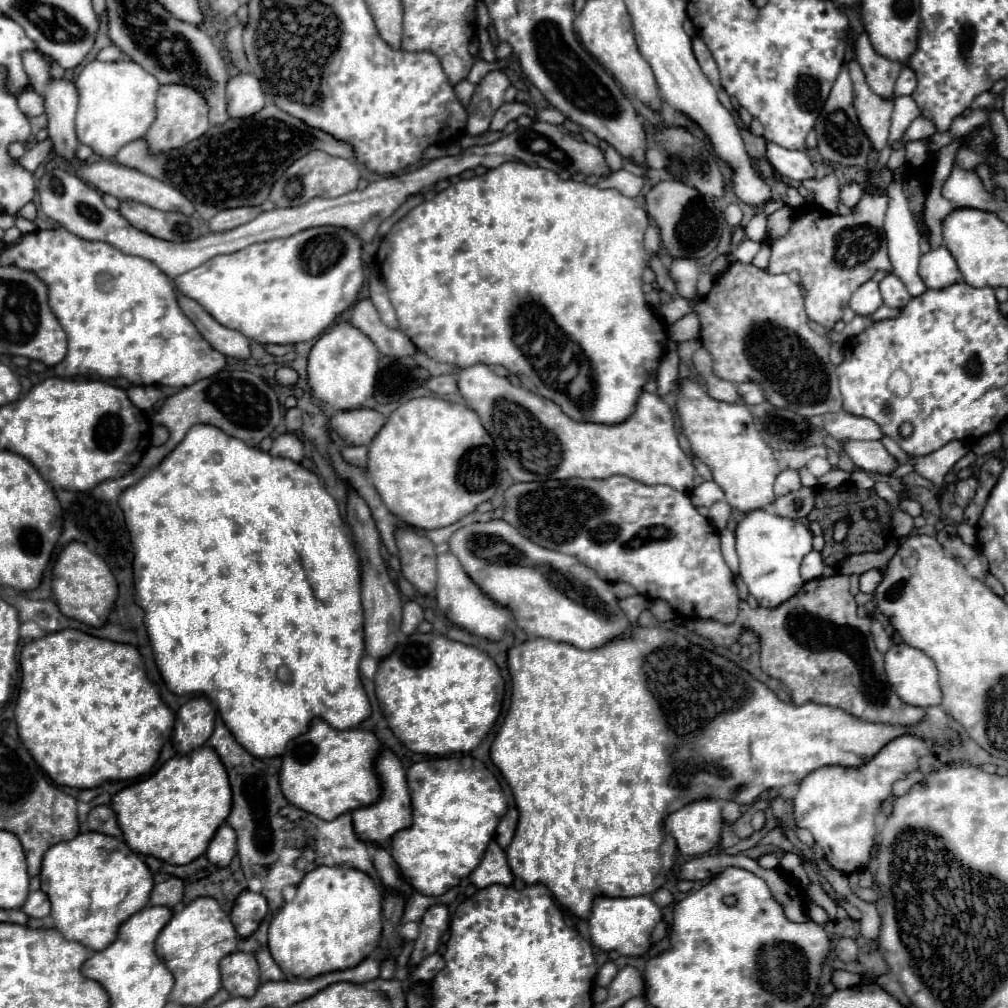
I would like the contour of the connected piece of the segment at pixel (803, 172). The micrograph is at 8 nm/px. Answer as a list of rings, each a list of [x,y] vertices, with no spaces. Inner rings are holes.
[[[767,142],[767,160],[787,180],[803,182],[815,178],[815,166],[803,150],[787,150],[779,144]]]

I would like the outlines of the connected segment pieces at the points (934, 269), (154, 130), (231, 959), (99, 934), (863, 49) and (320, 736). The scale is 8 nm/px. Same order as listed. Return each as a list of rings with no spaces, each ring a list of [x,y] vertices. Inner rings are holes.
[[[941,246],[937,250],[929,250],[927,254],[921,256],[919,274],[929,290],[941,290],[945,286],[963,282],[957,262],[945,246]]]
[[[181,84],[161,86],[157,94],[157,118],[143,136],[145,142],[149,142],[149,150],[153,150],[153,154],[161,154],[161,150],[175,150],[177,146],[185,146],[197,140],[201,134],[205,134],[205,130],[209,130],[207,112],[207,102],[195,88]]]
[[[233,952],[221,960],[221,980],[233,998],[251,998],[259,986],[259,966],[253,954]]]
[[[83,832],[47,850],[41,868],[41,890],[51,900],[55,928],[67,940],[81,942],[91,950],[103,950],[117,938],[117,926],[147,906],[153,874],[121,838]]]
[[[865,32],[855,42],[855,60],[863,68],[871,90],[881,98],[893,98],[893,86],[897,74],[903,70],[903,64],[887,60],[881,54],[877,54]]]
[[[313,720],[307,734],[289,742],[281,764],[281,790],[297,808],[323,820],[333,820],[345,812],[371,806],[381,796],[381,782],[375,772],[375,758],[381,742],[371,732],[335,730],[323,720]]]

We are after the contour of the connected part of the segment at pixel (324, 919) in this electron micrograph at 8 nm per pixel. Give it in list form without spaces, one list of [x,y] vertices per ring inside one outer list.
[[[319,866],[298,885],[283,891],[285,904],[269,926],[269,950],[285,974],[315,978],[353,968],[375,952],[383,934],[383,894],[371,876],[355,868]]]

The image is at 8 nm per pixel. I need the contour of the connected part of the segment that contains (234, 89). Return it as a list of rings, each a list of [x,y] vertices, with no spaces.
[[[237,74],[227,84],[227,110],[231,118],[245,118],[265,106],[261,82],[253,74]]]

